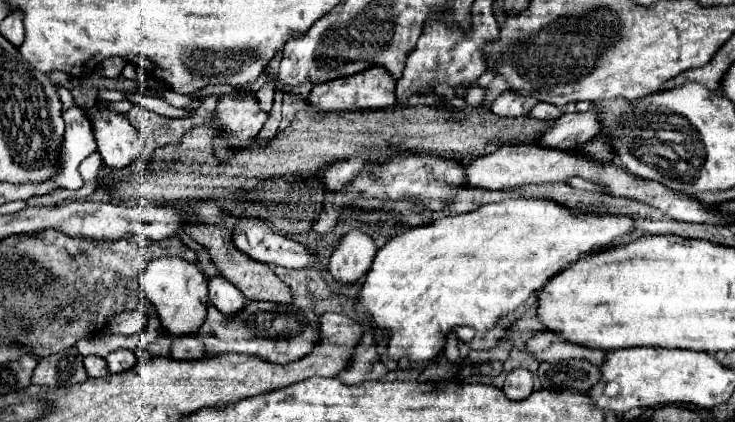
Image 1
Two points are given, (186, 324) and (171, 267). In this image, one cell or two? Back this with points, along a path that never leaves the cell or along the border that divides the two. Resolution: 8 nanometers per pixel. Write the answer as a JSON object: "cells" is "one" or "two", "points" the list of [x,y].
{"cells":"one","points":[[186,319]]}

